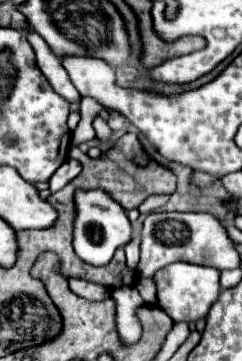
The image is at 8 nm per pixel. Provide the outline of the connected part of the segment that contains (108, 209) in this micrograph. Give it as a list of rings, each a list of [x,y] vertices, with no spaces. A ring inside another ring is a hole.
[[[101,190],[77,192],[77,220],[75,220],[75,238],[73,248],[81,260],[93,266],[105,266],[111,262],[115,250],[129,244],[133,238],[131,222],[125,210],[113,202],[111,196],[105,196]]]

